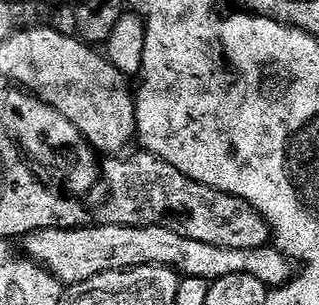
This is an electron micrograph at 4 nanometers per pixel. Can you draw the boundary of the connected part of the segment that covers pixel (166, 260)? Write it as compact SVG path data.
M101 225L77 227L74 231L36 231L29 236L29 254L63 285L83 283L109 271L131 271L134 267L172 267L183 276L213 281L236 273L256 277L267 289L289 283L296 274L291 256L283 255L277 246L256 249L224 249L180 237L163 227L116 227Z

